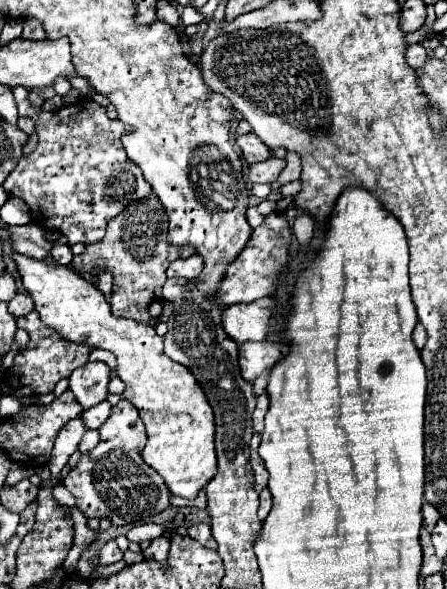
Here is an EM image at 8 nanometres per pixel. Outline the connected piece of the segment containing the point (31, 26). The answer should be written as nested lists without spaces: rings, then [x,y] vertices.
[[[26,18],[22,38],[26,38],[26,40],[46,40],[46,32],[44,32],[42,24],[38,24],[38,22],[40,20],[36,20],[36,18]]]

